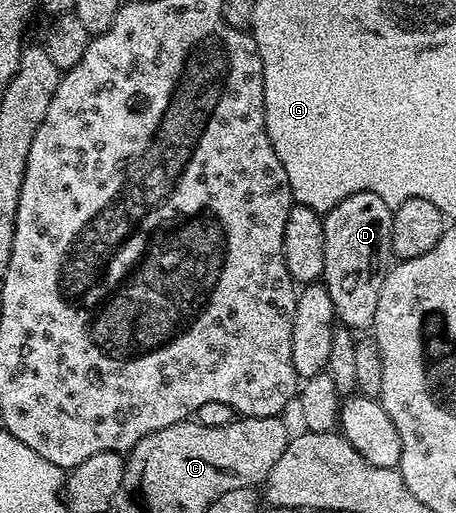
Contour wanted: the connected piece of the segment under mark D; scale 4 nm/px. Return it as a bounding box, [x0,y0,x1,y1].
[321,193,393,331]

